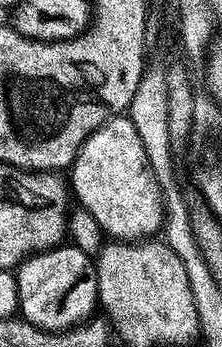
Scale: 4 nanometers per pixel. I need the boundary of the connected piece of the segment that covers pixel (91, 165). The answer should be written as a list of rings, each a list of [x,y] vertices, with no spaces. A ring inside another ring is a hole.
[[[127,115],[113,116],[111,120],[88,135],[86,142],[80,147],[79,154],[76,155],[70,175],[72,175],[70,188],[75,199],[76,196],[80,199],[77,200],[79,207],[94,214],[94,219],[98,222],[98,226],[102,226],[105,237],[116,242],[143,242],[155,237],[163,229],[165,214],[163,190],[160,189],[154,170],[151,169],[138,130]]]

